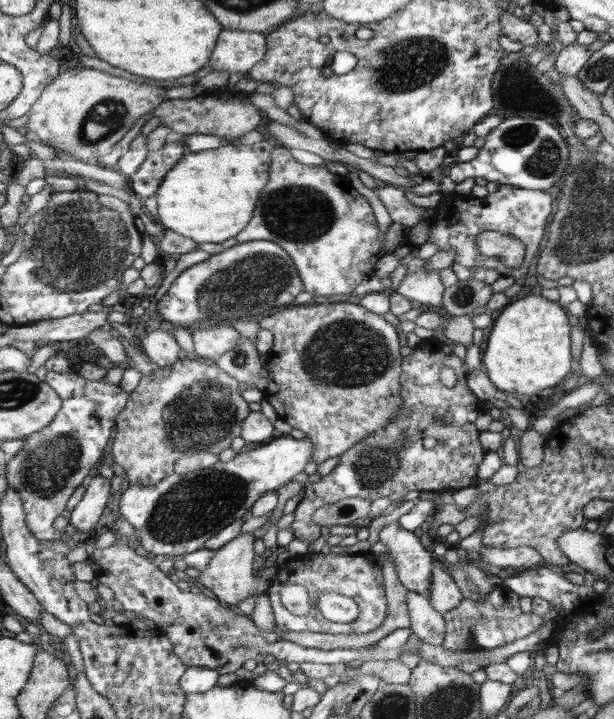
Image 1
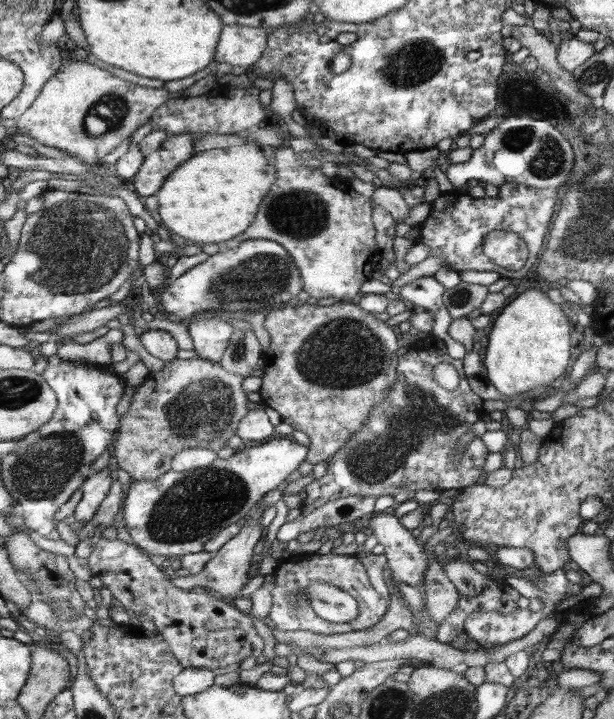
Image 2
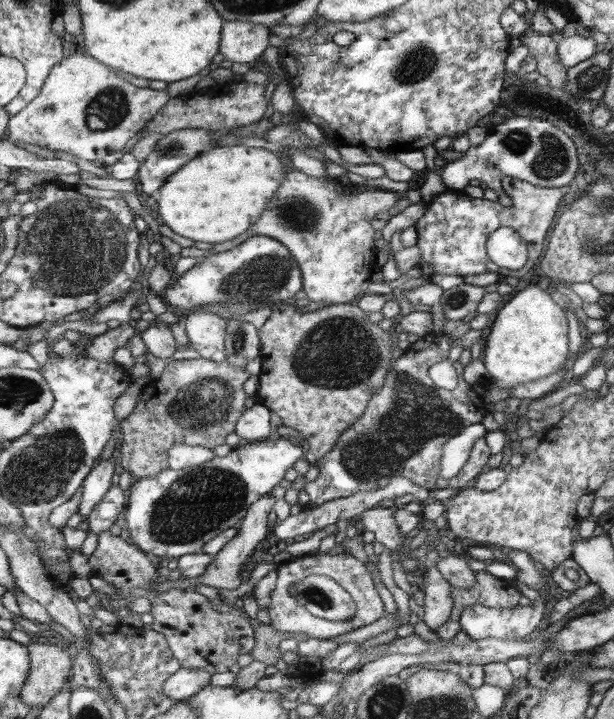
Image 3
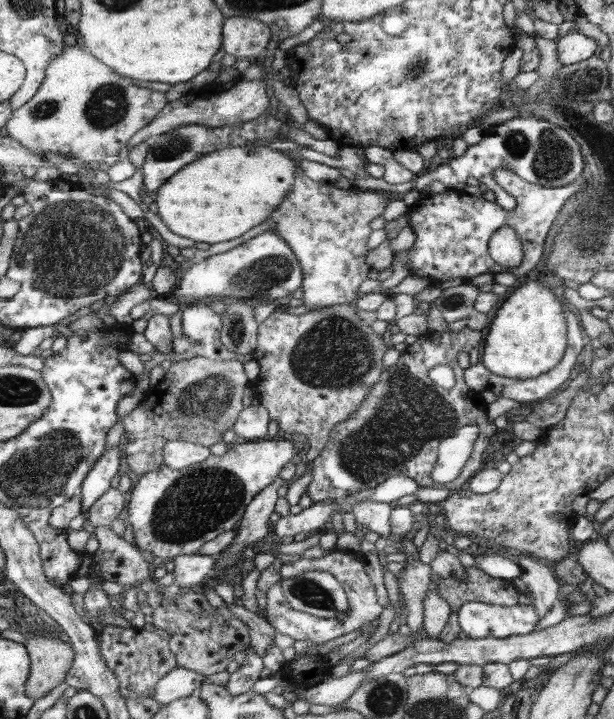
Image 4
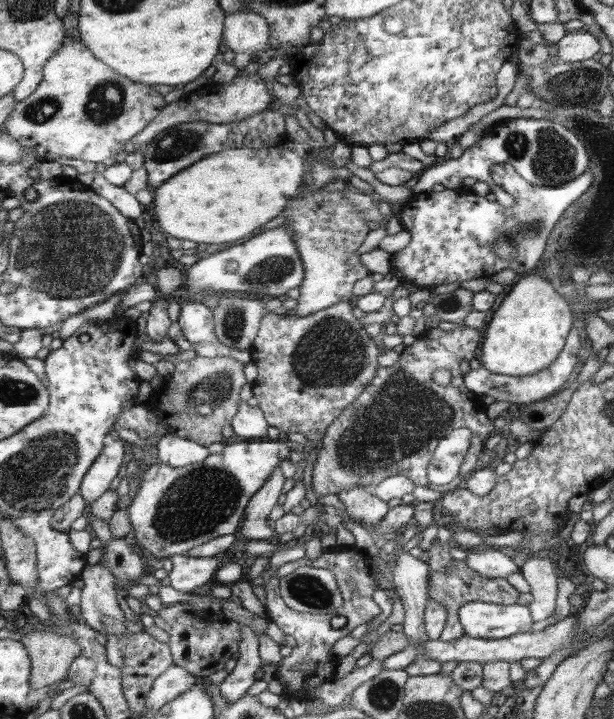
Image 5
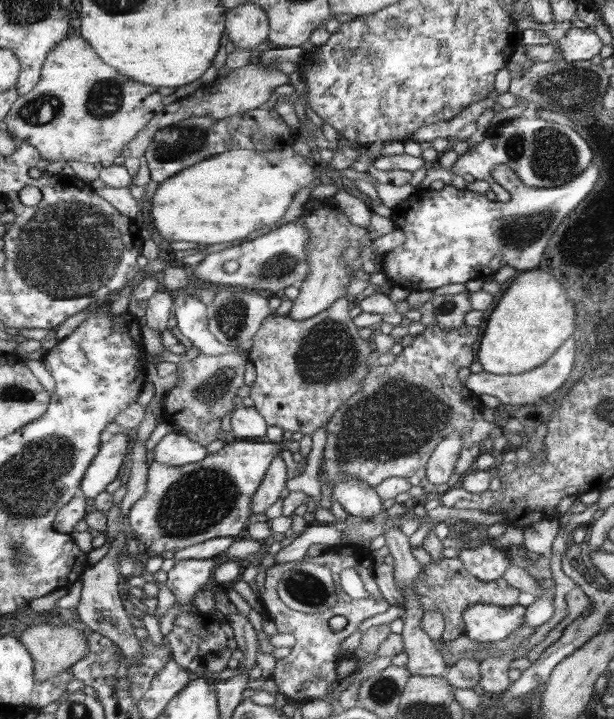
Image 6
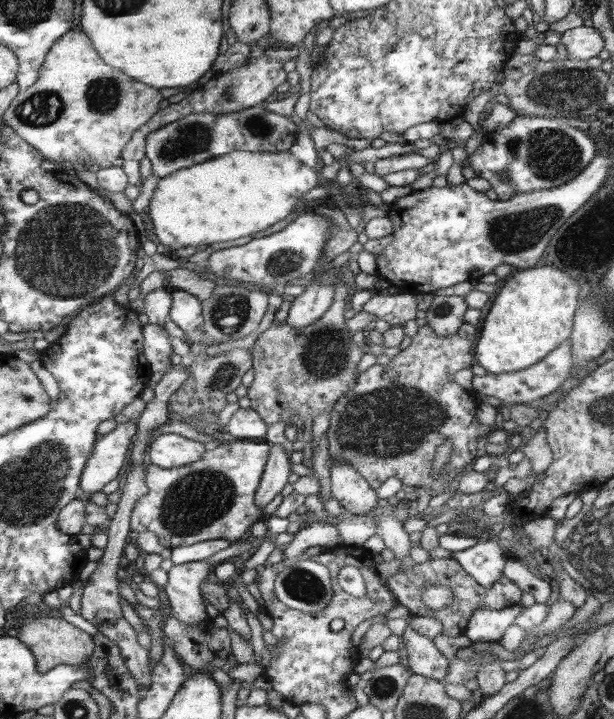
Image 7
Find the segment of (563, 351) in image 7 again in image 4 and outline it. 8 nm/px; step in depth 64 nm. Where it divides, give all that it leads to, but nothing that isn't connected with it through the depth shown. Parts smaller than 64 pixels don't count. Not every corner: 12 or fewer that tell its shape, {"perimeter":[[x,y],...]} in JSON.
{"perimeter":[[566,310],[568,350],[540,377],[498,376],[482,362],[465,370],[476,392],[529,404],[569,384],[586,344],[575,310]]}

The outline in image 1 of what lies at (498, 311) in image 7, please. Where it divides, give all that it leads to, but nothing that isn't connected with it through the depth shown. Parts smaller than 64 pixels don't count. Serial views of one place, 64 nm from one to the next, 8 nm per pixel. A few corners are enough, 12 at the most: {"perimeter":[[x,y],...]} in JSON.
{"perimeter":[[541,294],[493,321],[482,368],[508,395],[572,370],[570,320]]}

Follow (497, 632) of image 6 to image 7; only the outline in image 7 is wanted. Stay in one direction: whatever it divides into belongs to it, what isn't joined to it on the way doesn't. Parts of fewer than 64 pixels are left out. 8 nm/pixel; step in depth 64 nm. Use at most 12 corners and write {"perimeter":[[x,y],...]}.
{"perimeter":[[478,608],[463,634],[476,645],[499,642],[522,611]]}

